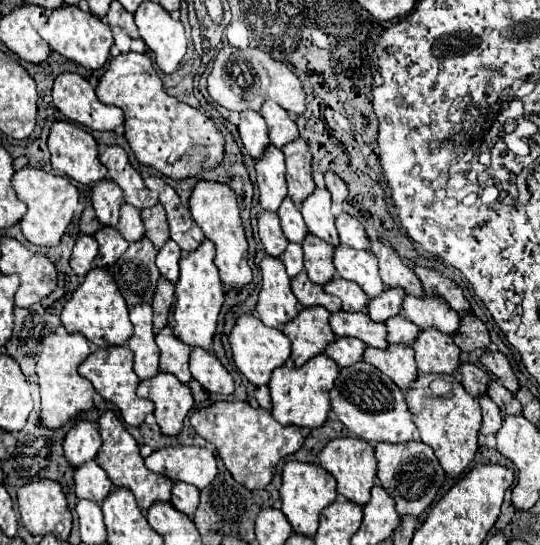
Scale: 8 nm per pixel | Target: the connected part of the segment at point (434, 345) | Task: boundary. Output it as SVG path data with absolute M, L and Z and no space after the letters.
M434 327L424 329L412 345L420 373L454 375L460 367L460 349L454 345L450 335L436 331Z

